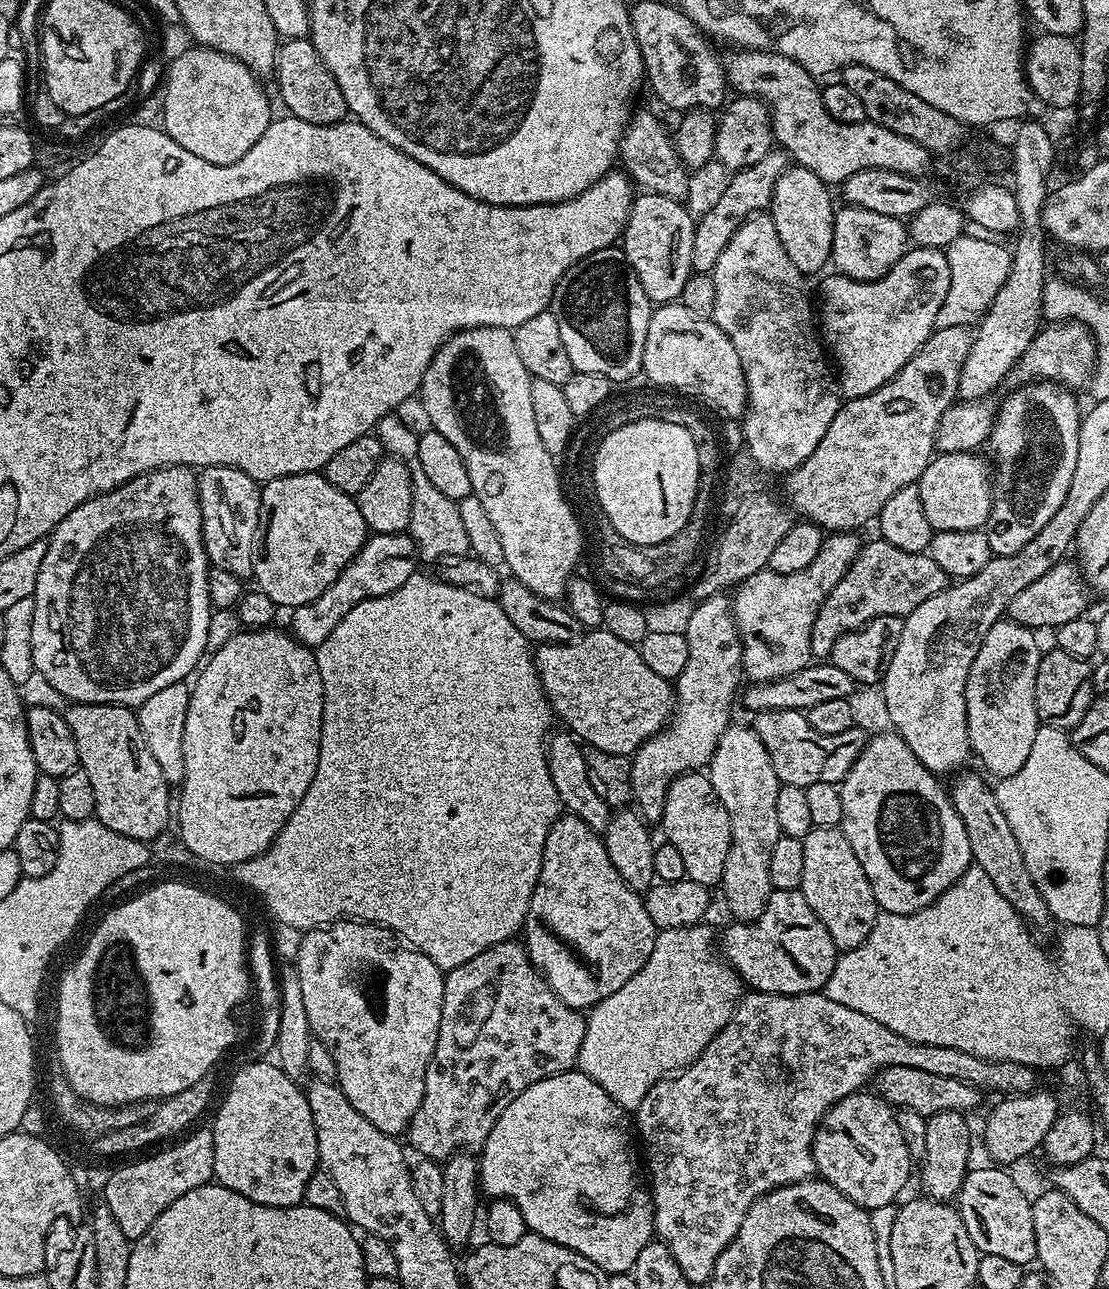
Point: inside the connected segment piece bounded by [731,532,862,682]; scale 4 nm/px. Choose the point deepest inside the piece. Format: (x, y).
(774, 612)

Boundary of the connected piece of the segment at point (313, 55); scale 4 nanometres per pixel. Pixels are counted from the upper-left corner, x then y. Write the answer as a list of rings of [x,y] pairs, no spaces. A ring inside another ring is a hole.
[[[311,39],[287,40],[276,49],[276,66],[274,81],[280,91],[280,100],[285,104],[287,115],[298,118],[302,122],[314,122],[318,126],[337,124],[349,115],[346,98],[342,94],[342,86],[334,78],[334,74],[322,62],[318,50]]]

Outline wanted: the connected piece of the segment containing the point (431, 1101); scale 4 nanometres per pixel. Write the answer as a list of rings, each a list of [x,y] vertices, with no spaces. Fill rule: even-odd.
[[[513,938],[498,942],[494,946],[482,950],[482,954],[470,958],[470,962],[462,962],[462,966],[447,969],[444,978],[444,993],[442,994],[442,1022],[438,1026],[438,1042],[434,1046],[430,1066],[426,1066],[426,1090],[422,1094],[422,1102],[418,1106],[414,1118],[408,1124],[406,1139],[408,1139],[409,1145],[407,1144],[407,1147],[409,1149],[412,1147],[414,1151],[420,1152],[416,1154],[423,1159],[437,1162],[448,1160],[456,1152],[483,1148],[490,1130],[494,1130],[494,1122],[498,1122],[498,1118],[502,1118],[502,1110],[506,1110],[506,1106],[510,1106],[510,1102],[514,1102],[514,1098],[518,1098],[518,1094],[522,1094],[522,1090],[534,1086],[534,1082],[542,1082],[542,1078],[557,1076],[559,1072],[571,1072],[577,1067],[576,1059],[580,1053],[587,1025],[588,1021],[583,1011],[566,1006],[566,1002],[562,1002],[552,992],[552,987],[544,981],[543,976],[532,965],[528,949],[519,939]]]

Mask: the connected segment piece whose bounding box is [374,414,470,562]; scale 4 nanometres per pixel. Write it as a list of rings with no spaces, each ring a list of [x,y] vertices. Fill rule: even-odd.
[[[400,414],[383,416],[375,426],[374,434],[382,442],[385,453],[389,457],[401,460],[410,470],[412,489],[414,490],[414,503],[410,506],[410,522],[407,533],[412,537],[418,549],[421,561],[440,560],[467,556],[470,552],[470,538],[466,536],[466,529],[462,522],[462,514],[458,514],[457,501],[446,498],[439,490],[434,490],[422,471],[422,462],[418,462],[418,442],[420,441],[417,429],[412,429]]]

